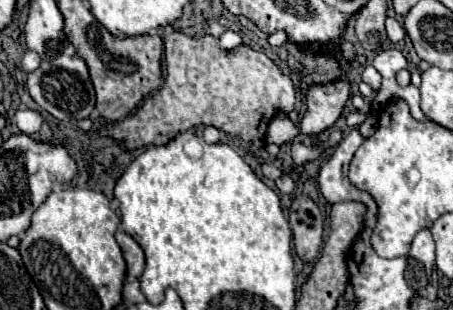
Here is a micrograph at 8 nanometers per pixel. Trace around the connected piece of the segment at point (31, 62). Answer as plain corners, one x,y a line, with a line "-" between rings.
26,51
24,59
22,59
24,71
36,71
40,67
40,63
42,63
42,59
40,59
40,55
36,51

